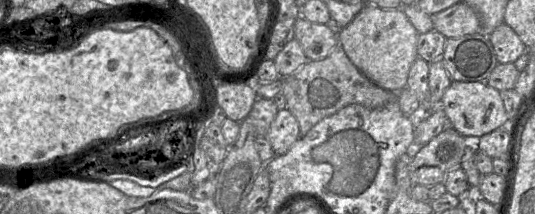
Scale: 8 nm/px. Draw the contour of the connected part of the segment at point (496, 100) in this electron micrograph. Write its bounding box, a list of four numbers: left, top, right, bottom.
[440,81,508,141]

